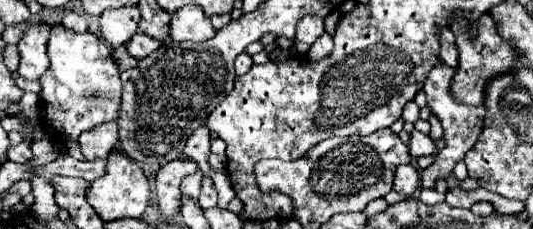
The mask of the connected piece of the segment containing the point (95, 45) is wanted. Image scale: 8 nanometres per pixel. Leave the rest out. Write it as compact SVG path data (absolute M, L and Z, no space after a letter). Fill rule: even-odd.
M63 25L51 29L49 39L51 67L41 81L41 101L45 123L59 137L79 137L85 129L93 129L105 121L115 121L121 111L121 79L109 47L91 33L75 33Z

